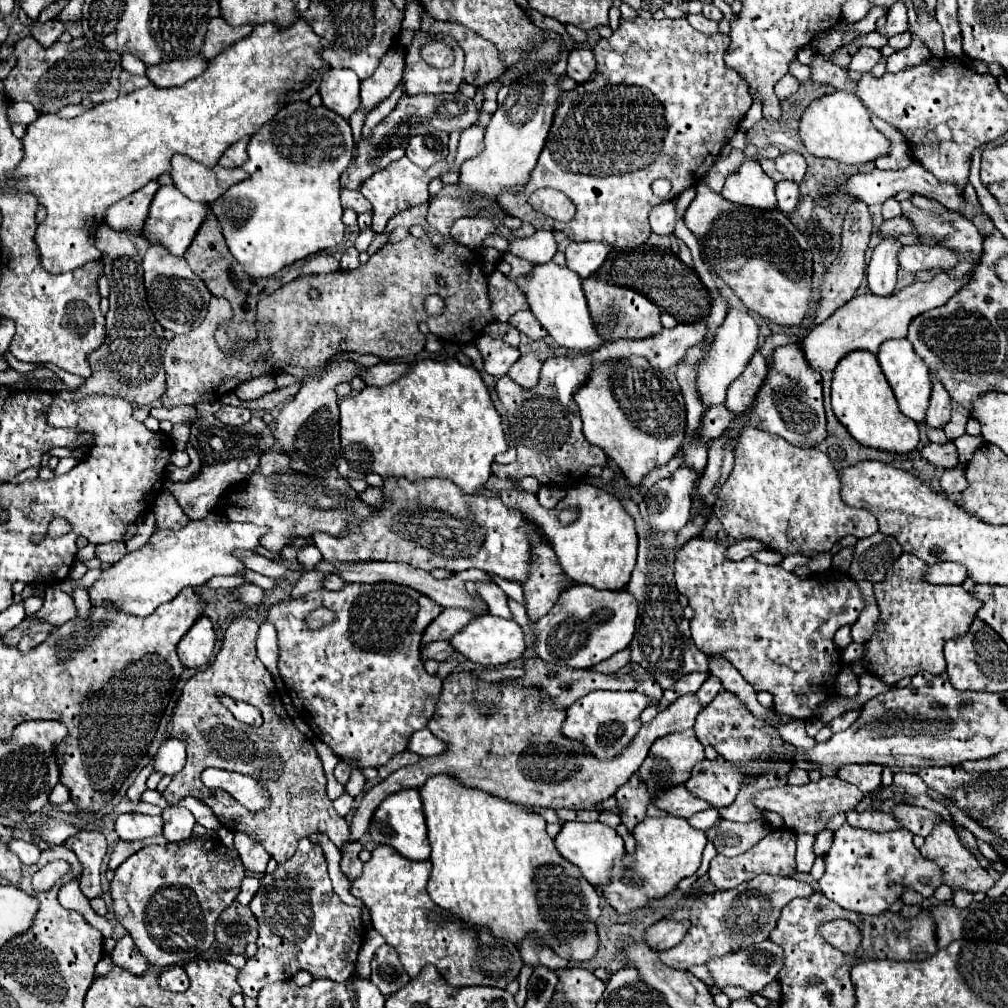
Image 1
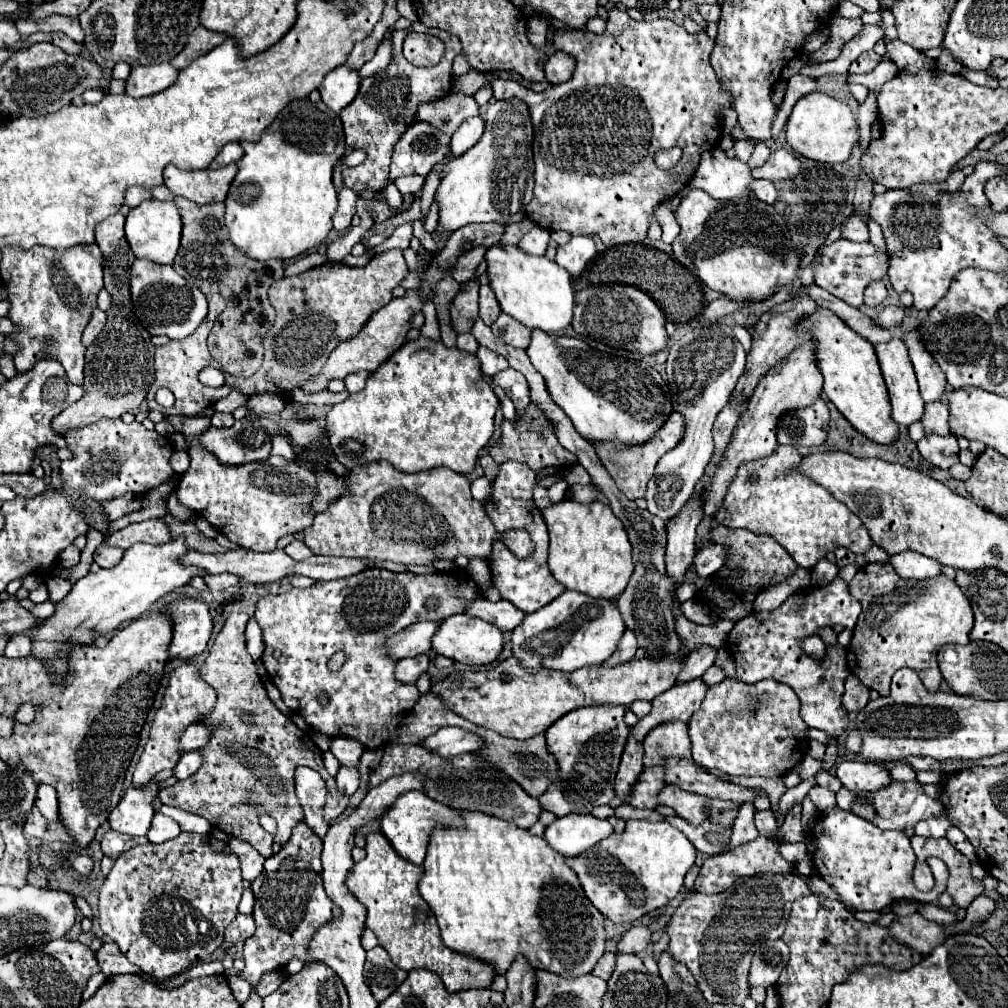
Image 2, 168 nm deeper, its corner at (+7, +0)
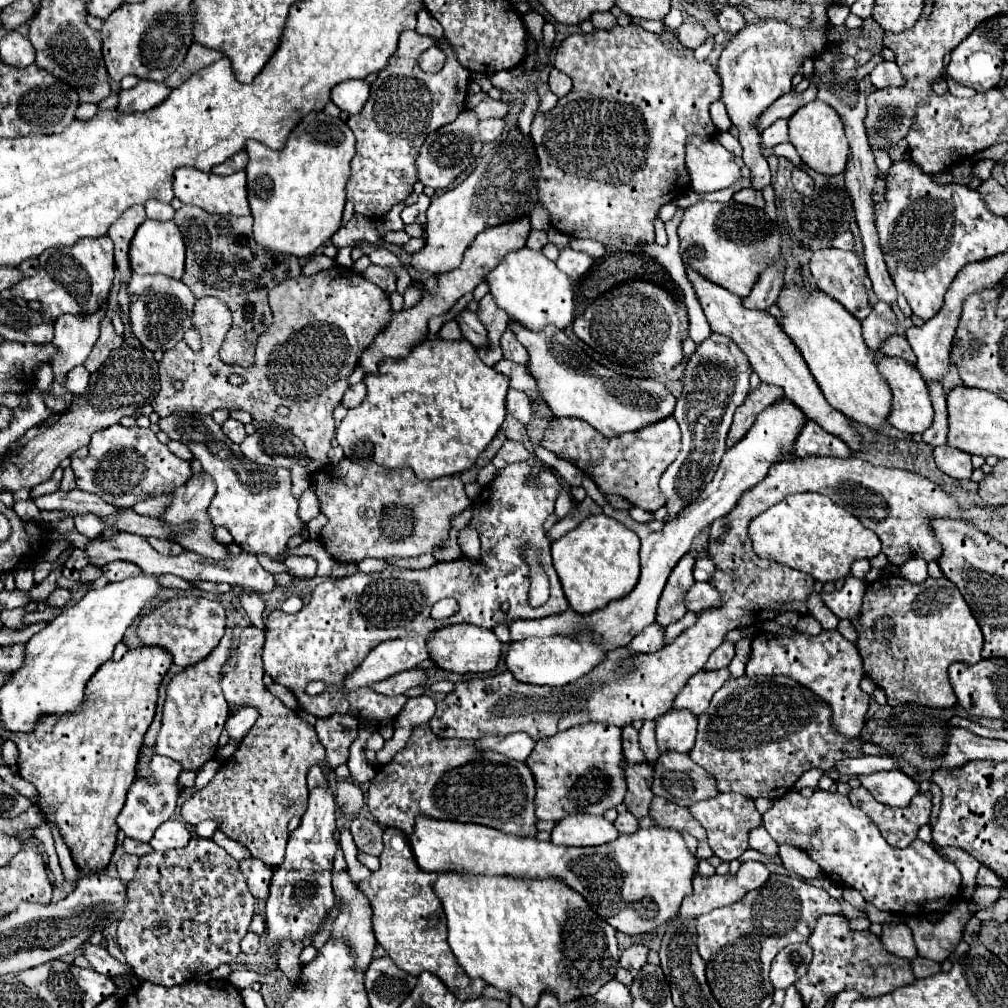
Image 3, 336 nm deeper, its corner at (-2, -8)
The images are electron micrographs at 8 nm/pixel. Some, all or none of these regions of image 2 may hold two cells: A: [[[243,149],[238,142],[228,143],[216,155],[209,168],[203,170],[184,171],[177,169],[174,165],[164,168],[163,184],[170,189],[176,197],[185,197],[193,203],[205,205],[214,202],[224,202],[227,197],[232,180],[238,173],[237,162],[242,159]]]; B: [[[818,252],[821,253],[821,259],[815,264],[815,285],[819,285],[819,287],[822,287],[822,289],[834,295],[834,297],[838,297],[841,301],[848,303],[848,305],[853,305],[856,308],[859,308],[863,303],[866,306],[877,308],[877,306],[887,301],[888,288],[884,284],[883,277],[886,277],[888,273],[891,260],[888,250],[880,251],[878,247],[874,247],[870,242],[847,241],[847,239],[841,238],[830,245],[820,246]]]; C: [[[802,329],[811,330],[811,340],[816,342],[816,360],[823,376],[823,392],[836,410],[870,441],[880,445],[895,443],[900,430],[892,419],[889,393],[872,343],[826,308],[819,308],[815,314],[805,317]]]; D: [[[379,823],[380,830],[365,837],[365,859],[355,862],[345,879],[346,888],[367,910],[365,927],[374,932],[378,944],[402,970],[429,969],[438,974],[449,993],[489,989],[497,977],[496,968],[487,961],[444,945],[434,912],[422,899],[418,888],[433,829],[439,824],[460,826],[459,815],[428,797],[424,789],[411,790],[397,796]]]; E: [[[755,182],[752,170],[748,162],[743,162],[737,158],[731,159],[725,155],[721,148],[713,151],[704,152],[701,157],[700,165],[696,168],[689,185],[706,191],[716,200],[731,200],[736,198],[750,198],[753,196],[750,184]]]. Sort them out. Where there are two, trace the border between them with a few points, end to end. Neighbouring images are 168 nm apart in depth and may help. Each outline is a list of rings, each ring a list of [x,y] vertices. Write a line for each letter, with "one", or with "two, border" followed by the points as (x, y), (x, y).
A: two, border (236, 163), (226, 164), (214, 169), (209, 168)
B: two, border (882, 280), (873, 279), (864, 288), (862, 294), (863, 302)
C: one
D: two, border (379, 831), (401, 856), (422, 866)
E: one

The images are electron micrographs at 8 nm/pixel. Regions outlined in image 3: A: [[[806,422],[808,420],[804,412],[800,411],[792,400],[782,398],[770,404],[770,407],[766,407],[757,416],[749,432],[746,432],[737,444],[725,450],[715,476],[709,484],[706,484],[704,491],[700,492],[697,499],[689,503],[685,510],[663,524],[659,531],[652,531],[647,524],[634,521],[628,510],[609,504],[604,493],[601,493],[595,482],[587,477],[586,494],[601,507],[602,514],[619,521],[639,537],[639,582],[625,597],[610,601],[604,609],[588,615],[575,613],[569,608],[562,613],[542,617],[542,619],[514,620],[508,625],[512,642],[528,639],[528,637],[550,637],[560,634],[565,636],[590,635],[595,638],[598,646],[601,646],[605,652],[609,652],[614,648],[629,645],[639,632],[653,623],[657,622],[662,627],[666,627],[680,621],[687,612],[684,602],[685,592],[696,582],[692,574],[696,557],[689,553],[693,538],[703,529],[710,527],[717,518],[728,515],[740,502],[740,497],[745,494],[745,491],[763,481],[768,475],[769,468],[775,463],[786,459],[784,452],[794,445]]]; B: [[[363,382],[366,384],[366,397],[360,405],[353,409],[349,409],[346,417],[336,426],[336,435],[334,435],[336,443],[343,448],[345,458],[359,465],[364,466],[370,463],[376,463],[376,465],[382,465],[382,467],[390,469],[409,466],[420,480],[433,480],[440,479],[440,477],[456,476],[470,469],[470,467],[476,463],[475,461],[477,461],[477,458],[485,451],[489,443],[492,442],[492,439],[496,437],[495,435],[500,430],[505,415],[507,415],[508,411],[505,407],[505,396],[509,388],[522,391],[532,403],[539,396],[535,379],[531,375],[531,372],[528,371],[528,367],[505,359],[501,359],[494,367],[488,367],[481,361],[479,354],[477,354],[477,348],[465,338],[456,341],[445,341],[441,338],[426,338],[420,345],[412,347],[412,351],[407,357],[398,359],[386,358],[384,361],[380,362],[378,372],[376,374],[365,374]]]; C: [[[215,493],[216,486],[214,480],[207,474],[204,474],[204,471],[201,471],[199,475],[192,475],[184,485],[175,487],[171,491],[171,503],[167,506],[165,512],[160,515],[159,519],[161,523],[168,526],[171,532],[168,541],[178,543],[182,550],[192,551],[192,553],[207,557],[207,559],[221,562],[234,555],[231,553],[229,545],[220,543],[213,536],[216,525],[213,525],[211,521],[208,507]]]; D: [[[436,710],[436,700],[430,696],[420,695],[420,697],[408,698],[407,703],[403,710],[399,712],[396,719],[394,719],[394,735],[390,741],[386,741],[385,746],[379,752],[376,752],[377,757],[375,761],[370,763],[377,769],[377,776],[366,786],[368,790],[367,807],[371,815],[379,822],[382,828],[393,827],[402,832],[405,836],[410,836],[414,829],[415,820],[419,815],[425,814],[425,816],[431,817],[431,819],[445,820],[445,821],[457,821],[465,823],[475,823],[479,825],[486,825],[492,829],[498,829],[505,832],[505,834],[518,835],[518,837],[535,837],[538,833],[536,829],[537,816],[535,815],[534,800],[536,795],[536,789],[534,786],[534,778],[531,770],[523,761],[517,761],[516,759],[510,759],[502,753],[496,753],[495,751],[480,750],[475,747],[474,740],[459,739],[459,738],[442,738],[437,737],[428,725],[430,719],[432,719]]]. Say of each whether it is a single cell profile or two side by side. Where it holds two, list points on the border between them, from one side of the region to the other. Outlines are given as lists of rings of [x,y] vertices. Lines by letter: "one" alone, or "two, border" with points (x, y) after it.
A: two, border (688, 553), (668, 574), (658, 598), (655, 610), (656, 621)
B: two, border (493, 368), (508, 379), (510, 387)
C: one
D: two, border (427, 723), (416, 724), (404, 745), (392, 759), (377, 769)

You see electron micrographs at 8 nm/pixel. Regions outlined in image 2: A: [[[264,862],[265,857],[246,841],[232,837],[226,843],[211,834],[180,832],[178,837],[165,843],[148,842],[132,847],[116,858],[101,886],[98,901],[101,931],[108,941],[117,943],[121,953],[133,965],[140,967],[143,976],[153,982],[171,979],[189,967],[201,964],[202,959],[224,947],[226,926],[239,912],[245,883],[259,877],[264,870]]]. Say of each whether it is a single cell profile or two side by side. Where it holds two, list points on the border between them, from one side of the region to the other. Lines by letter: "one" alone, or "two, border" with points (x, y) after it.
A: two, border (228, 843), (227, 846), (238, 860), (241, 877), (245, 882)

